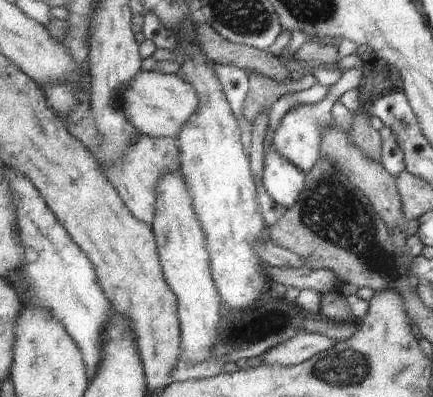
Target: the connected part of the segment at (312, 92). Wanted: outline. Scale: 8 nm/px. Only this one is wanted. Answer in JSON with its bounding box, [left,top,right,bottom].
[266,85,332,133]

